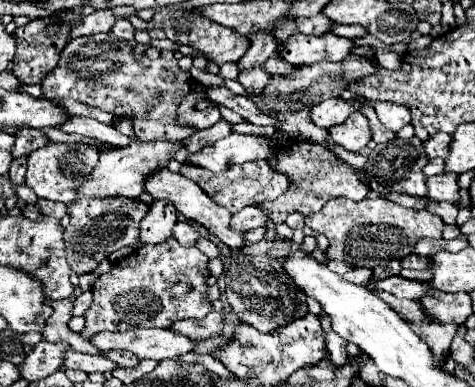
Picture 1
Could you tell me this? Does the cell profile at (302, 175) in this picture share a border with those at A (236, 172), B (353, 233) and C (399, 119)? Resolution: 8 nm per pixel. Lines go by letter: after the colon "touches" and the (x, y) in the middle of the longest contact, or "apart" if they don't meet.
A: touches (282, 174)
B: touches (336, 197)
C: apart

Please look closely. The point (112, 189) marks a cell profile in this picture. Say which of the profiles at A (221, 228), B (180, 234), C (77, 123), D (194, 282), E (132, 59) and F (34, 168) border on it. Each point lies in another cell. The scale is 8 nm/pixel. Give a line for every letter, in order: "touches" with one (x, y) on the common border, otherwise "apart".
A: touches (150, 175)
B: apart
C: touches (123, 146)
D: apart
E: touches (159, 139)
F: touches (89, 174)

